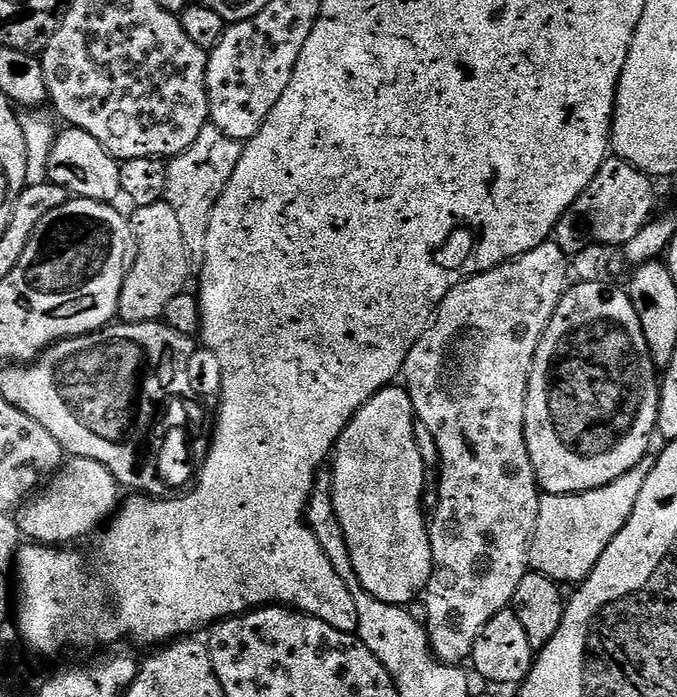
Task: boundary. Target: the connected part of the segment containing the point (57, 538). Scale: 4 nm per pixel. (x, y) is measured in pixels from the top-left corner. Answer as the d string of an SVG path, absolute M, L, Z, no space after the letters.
M81 456L71 457L36 493L15 511L21 535L29 541L62 546L90 533L119 507L120 485L104 464Z

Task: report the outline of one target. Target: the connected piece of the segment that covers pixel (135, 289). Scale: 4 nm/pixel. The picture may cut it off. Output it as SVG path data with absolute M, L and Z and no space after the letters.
M167 199L154 202L154 206L136 208L133 213L130 220L136 233L136 261L122 286L118 316L125 324L146 324L159 321L166 306L170 306L170 300L189 287L188 275L192 272L193 261L186 246L186 238L182 238L182 225L178 223L178 214L174 214L174 206L170 206Z

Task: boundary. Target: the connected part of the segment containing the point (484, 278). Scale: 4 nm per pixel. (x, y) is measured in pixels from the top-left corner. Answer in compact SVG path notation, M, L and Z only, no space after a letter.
M555 242L539 244L534 250L522 254L516 260L508 260L500 264L494 270L486 270L482 274L472 276L462 281L446 298L440 307L436 309L436 315L428 329L418 338L418 342L410 350L410 354L404 363L403 379L406 381L408 393L412 396L412 407L421 425L428 427L436 448L440 451L440 505L436 508L436 521L431 521L430 535L432 537L432 576L428 579L428 586L423 593L422 601L428 607L428 640L432 643L432 652L437 660L443 664L463 665L469 659L474 650L474 642L478 642L478 634L503 608L511 605L514 598L514 590L518 590L518 582L530 571L528 562L528 550L532 547L532 535L538 522L538 510L542 489L536 482L536 471L530 462L530 454L526 446L526 434L524 423L526 422L526 398L530 386L530 374L534 366L536 351L540 341L544 338L544 331L550 326L550 318L558 310L564 293L570 287L570 256L560 249Z

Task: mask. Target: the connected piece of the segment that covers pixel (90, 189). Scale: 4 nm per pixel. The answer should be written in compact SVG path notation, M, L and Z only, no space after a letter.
M68 126L57 135L49 153L46 174L51 183L62 186L73 197L82 200L100 200L103 204L112 204L122 196L124 177L121 161L108 153L98 138L86 134L86 130L81 128Z

